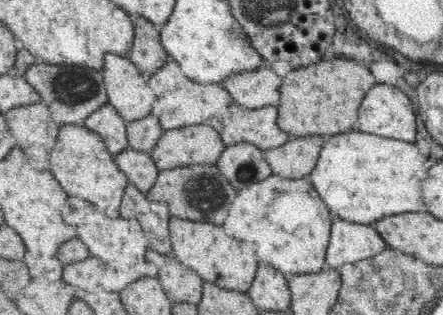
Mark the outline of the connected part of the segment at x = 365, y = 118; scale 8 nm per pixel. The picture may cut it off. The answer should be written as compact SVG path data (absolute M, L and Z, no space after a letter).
M377 84L369 89L359 106L356 130L384 136L385 138L415 143L417 138L417 118L413 113L411 100L398 87Z

